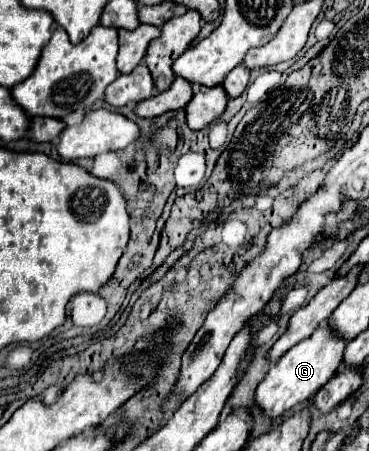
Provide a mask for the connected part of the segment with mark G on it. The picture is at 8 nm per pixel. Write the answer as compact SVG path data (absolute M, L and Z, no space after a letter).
M328 323L320 325L312 337L308 337L306 341L300 341L298 345L294 345L286 355L282 355L266 373L266 377L262 379L262 383L256 389L256 405L262 409L264 417L268 419L278 419L282 417L290 407L310 399L320 387L326 385L326 381L330 381L342 361L342 351L344 351L346 341L338 335L334 335L328 329Z

